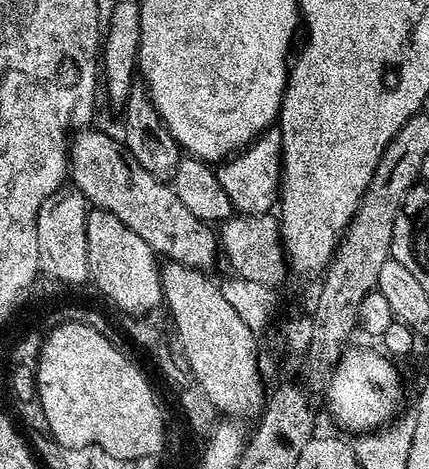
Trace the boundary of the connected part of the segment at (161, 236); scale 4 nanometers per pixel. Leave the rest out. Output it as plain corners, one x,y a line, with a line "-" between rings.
80,130
71,137
68,149
68,171
71,183
92,208
101,208
122,222
138,238
146,241
165,261
212,270
218,260
218,236
203,220
194,218
171,183
154,178
150,170
142,170
138,162
126,155
121,141
104,132

